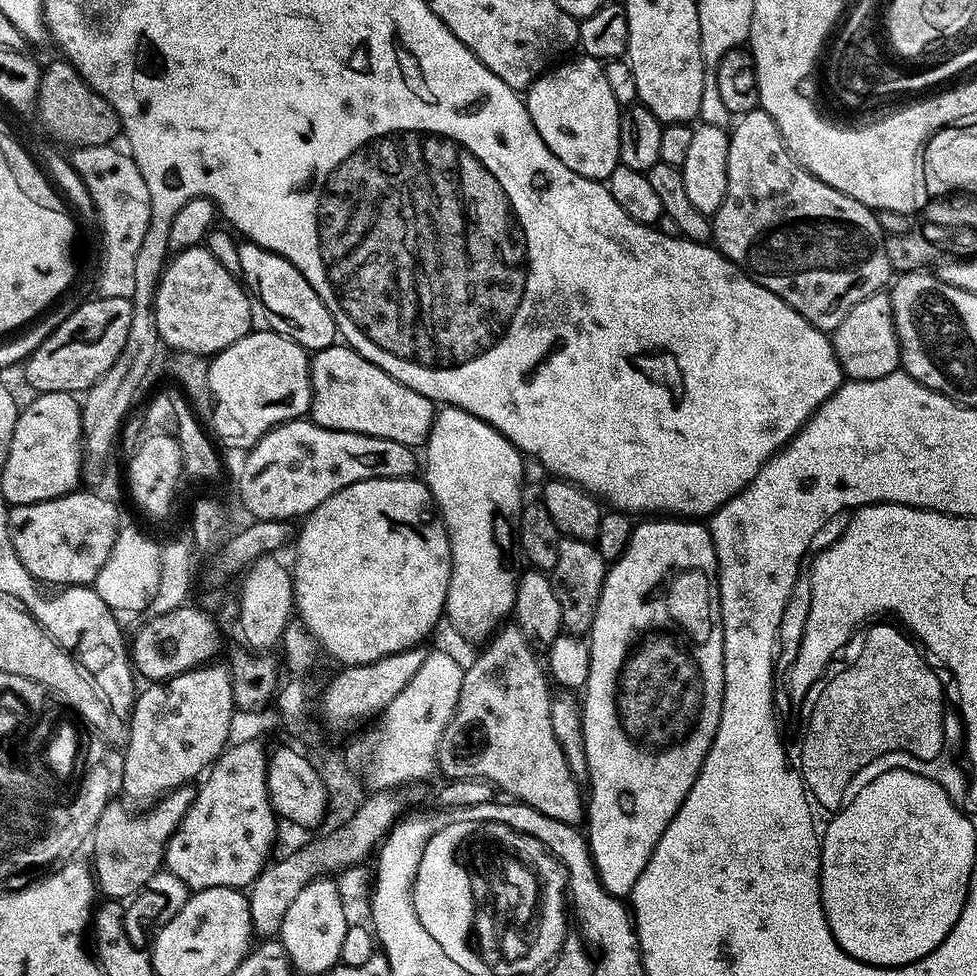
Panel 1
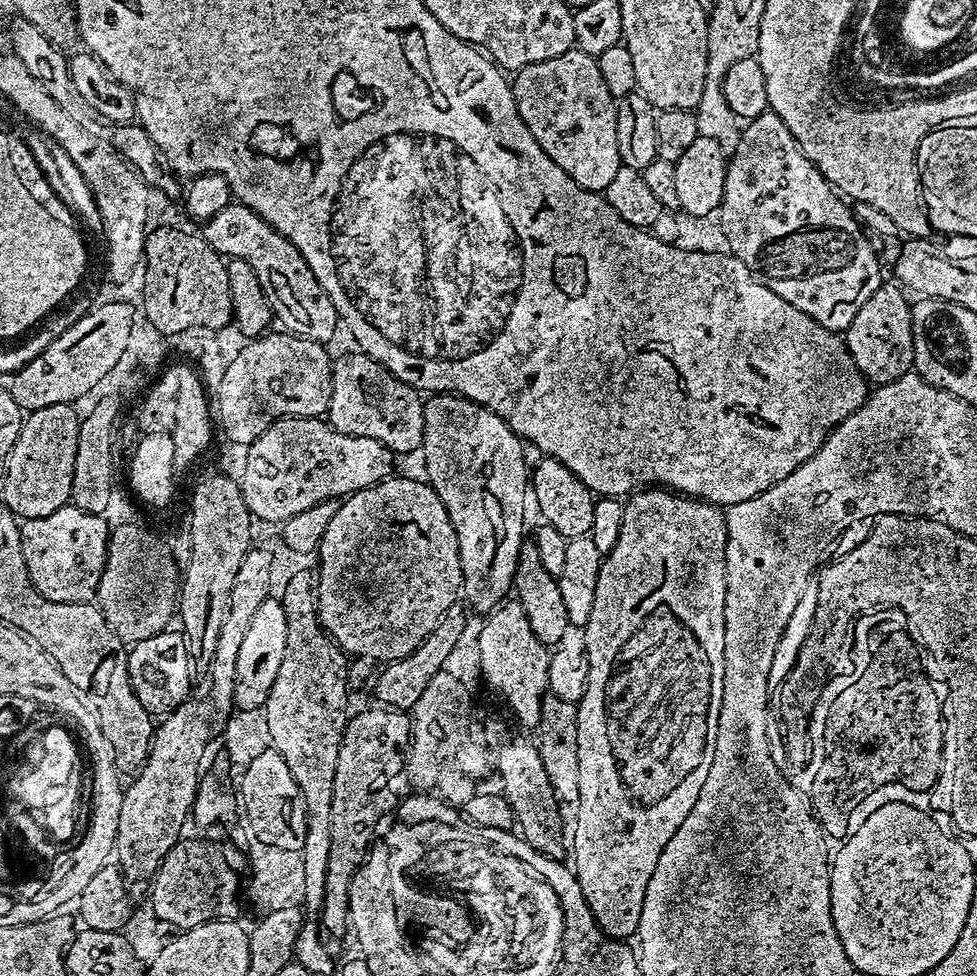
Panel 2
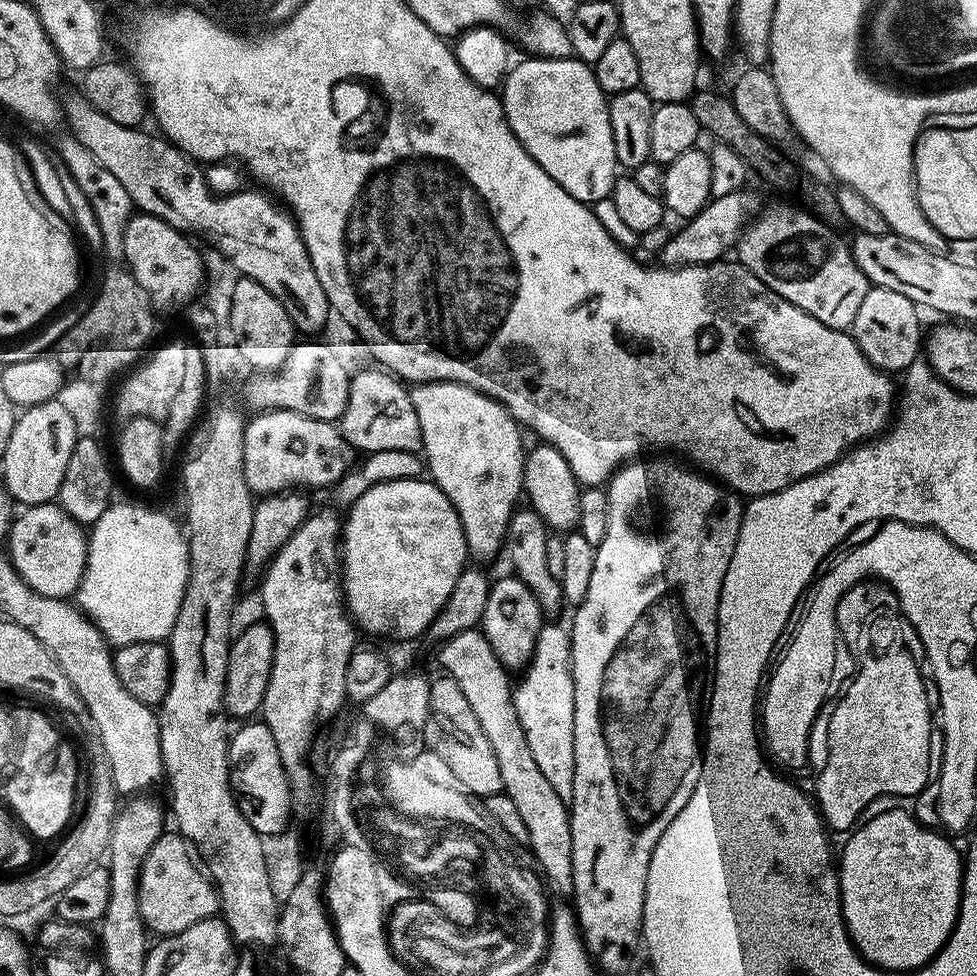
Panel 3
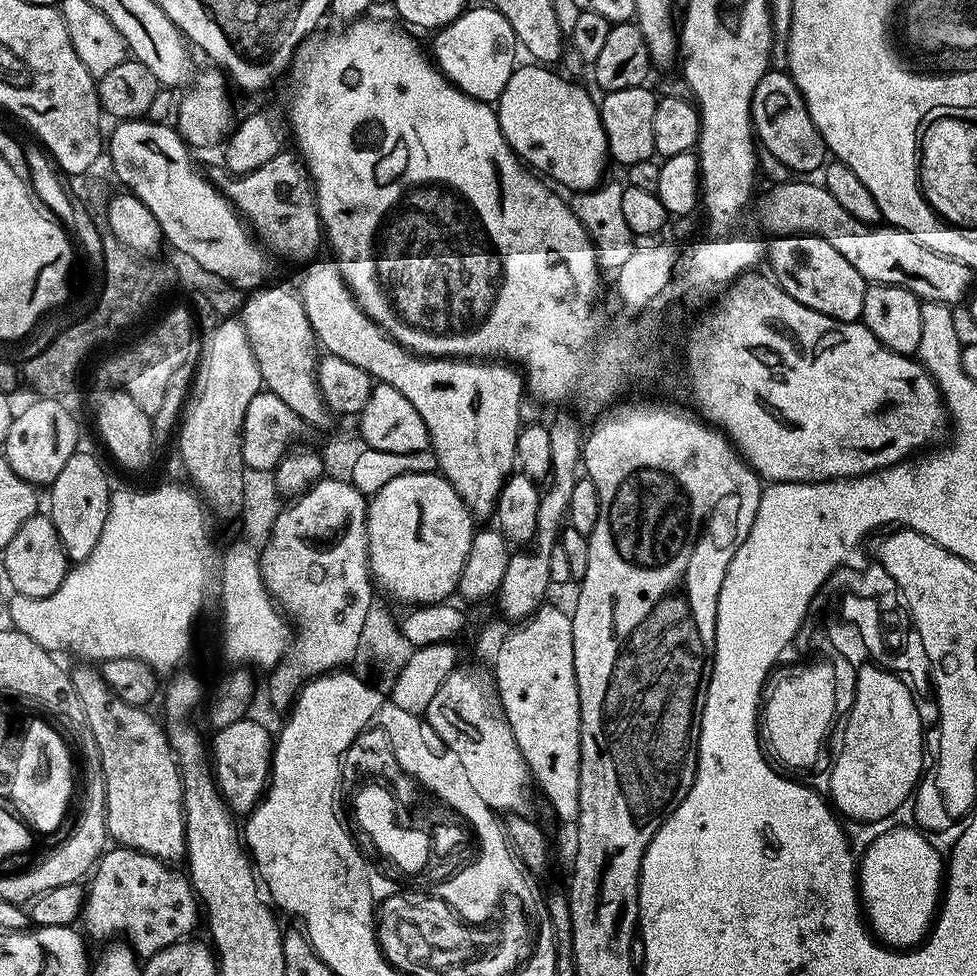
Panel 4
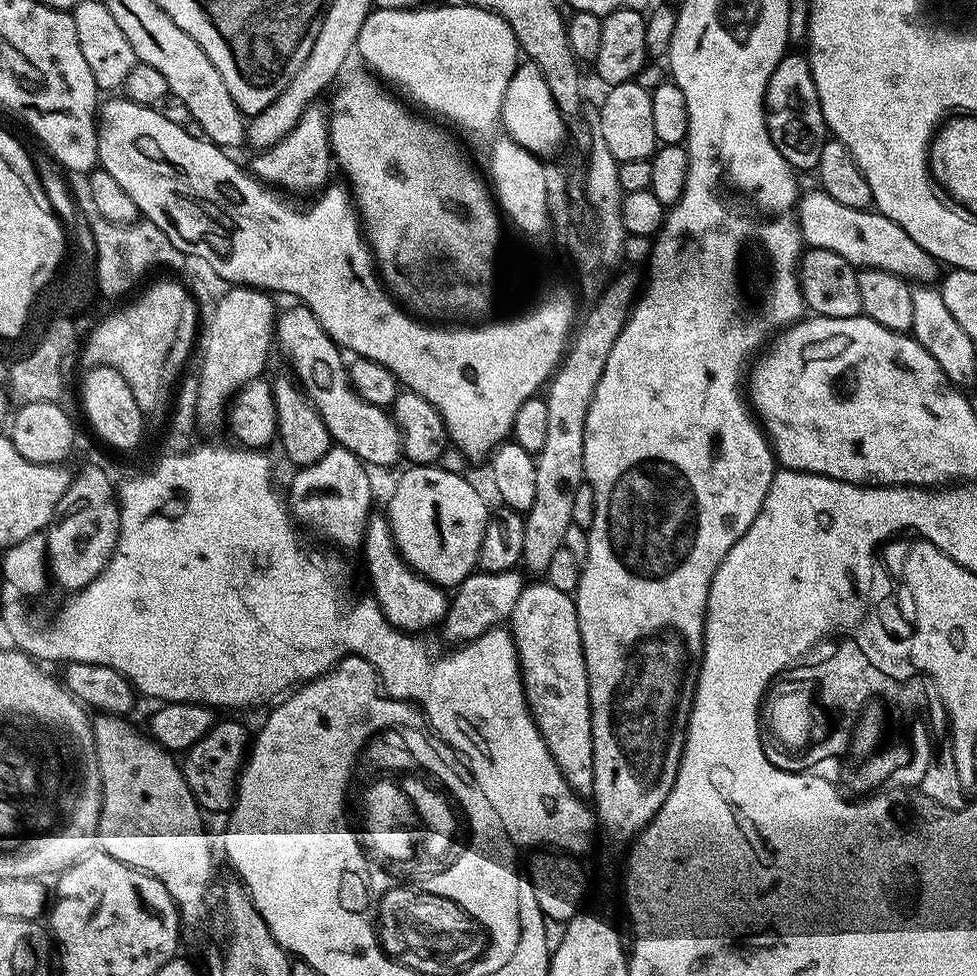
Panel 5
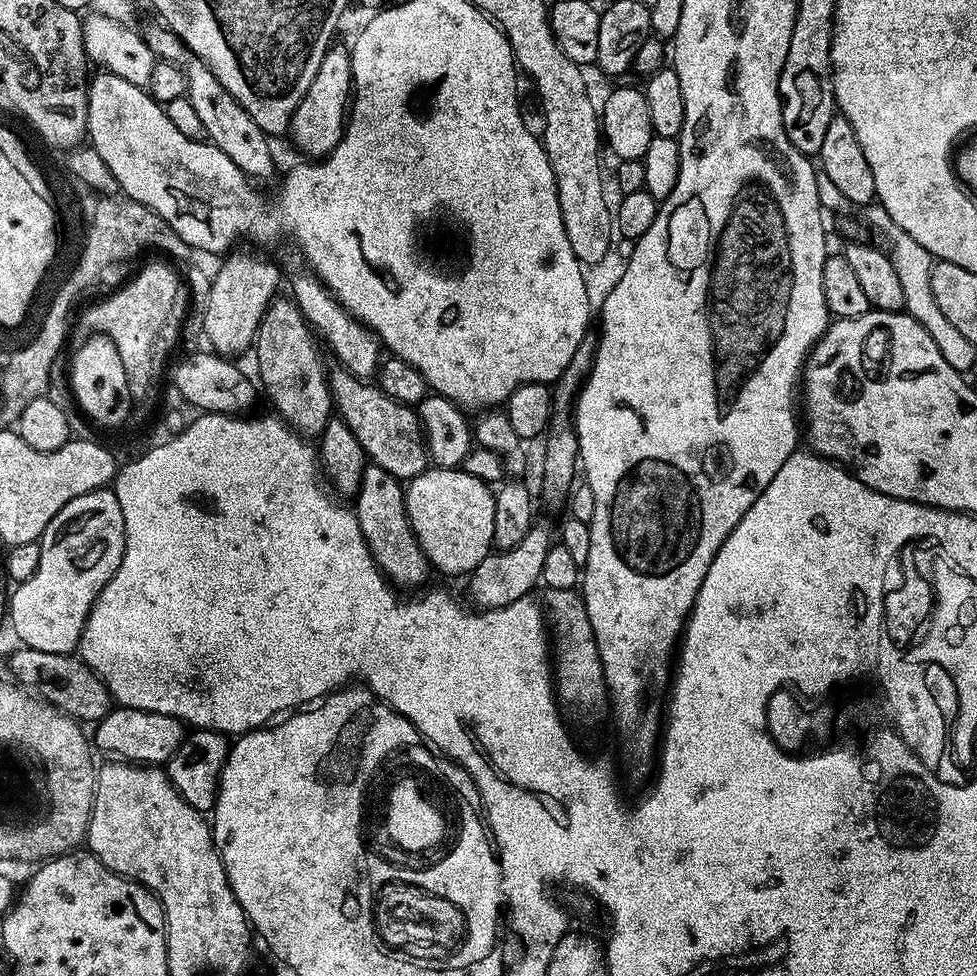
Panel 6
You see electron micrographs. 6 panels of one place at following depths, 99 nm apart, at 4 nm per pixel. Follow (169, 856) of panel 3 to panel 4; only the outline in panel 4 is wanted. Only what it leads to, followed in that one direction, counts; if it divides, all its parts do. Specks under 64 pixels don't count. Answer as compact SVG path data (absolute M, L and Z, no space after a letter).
M123 846L109 847L86 884L83 931L101 942L123 938L140 958L158 954L166 946L191 937L196 916L198 920L198 901L191 879L172 868L175 867L144 852Z

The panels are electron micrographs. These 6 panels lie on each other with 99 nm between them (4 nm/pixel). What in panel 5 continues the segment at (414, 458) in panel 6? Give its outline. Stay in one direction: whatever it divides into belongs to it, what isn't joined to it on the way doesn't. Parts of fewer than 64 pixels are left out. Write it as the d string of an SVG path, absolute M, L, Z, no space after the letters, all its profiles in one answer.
M301 304L294 306L277 317L274 336L279 348L281 346L284 350L297 381L321 414L333 443L350 450L373 469L388 468L398 463L404 456L404 439L400 437L400 428L393 420L391 411L367 404L357 395L348 376L348 364L343 351L322 330L309 308Z

